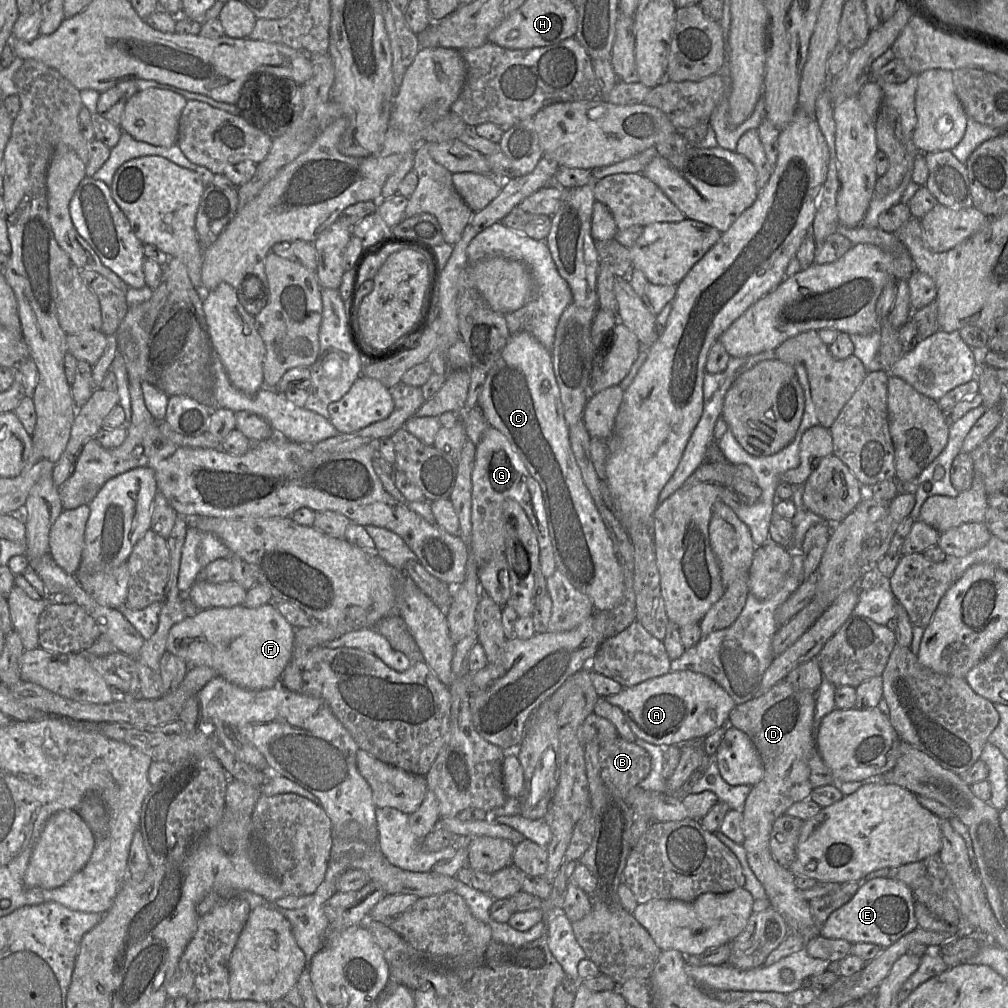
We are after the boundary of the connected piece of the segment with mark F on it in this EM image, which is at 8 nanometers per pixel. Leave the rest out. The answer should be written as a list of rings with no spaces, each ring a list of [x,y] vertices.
[[[244,604],[234,607],[208,608],[199,610],[193,616],[186,617],[181,622],[172,626],[166,641],[166,651],[182,658],[189,667],[207,666],[214,669],[218,676],[245,689],[263,690],[273,687],[280,682],[280,676],[285,666],[291,661],[295,640],[295,628],[279,613],[273,604],[265,604],[256,608],[249,608]]]

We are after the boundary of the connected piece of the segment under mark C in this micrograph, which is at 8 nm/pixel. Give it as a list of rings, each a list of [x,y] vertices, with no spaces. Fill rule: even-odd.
[[[527,331],[513,333],[499,359],[487,372],[478,403],[489,426],[496,428],[509,440],[530,475],[539,484],[544,501],[548,529],[556,567],[580,591],[586,594],[595,611],[614,608],[624,594],[623,570],[614,550],[606,525],[587,489],[576,463],[565,421],[560,389],[553,370],[551,351]]]

